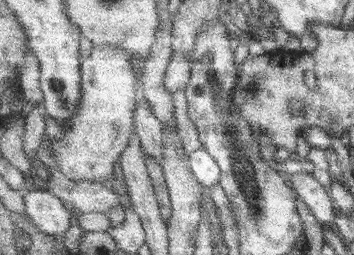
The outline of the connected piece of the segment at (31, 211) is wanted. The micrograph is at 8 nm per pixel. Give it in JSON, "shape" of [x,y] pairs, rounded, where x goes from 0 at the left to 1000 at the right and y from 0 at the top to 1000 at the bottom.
{"shape":[[[90,729],[68,776],[76,843],[119,910],[178,929],[201,902],[203,824],[167,769]]]}

